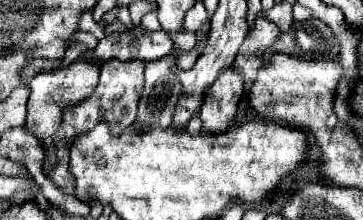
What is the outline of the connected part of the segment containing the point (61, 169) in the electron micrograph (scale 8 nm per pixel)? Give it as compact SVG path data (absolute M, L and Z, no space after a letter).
M112 59L110 63L106 63L102 67L102 81L94 89L94 93L88 99L84 99L80 103L64 109L64 121L62 121L60 129L58 129L58 133L52 137L54 139L54 145L58 149L58 165L52 171L52 181L64 193L72 193L74 191L74 181L72 181L72 177L68 173L68 151L66 151L70 139L74 135L80 135L80 133L90 131L100 121L112 123L112 133L114 135L122 133L124 127L128 127L136 119L138 101L142 97L142 87L144 87L144 63L142 63L142 59L132 59L132 61Z

